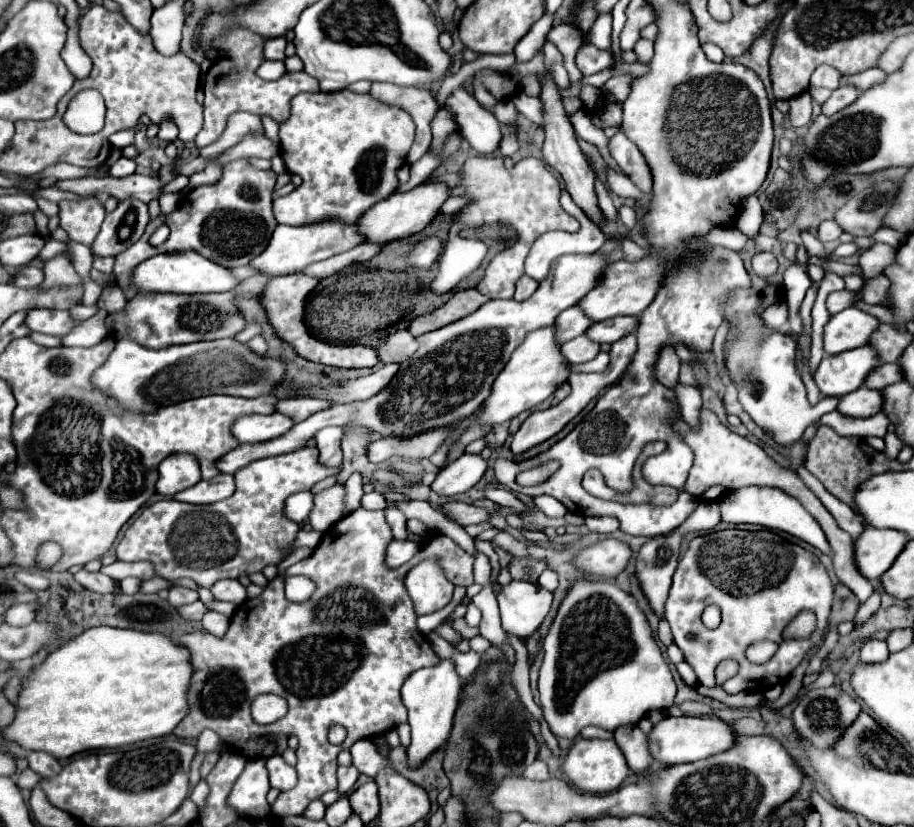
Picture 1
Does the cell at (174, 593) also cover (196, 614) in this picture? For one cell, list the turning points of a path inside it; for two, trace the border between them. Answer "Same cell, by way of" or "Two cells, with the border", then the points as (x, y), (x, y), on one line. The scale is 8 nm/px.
Two cells, with the border (177, 608), (182, 607), (184, 605), (190, 605), (190, 603), (195, 603), (196, 601), (201, 599)

